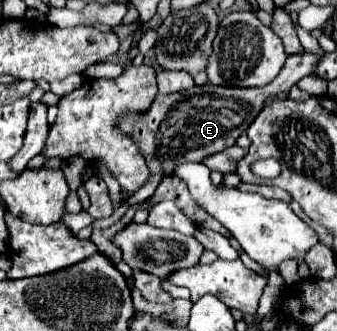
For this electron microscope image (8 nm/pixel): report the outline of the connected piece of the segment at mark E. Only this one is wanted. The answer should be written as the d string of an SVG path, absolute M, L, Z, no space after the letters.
M311 52L291 54L279 76L263 88L231 88L205 84L169 96L157 94L147 112L139 112L139 116L119 116L119 130L125 132L125 136L131 136L131 140L135 140L135 144L141 148L151 176L171 176L175 174L175 166L179 166L185 160L201 162L205 156L217 154L233 146L235 140L249 128L249 124L261 112L265 100L269 96L289 90L295 82L309 76L317 68L319 60L321 58Z

